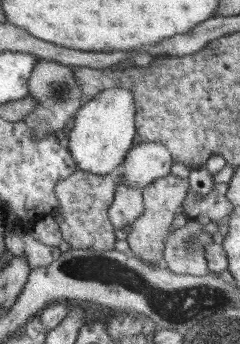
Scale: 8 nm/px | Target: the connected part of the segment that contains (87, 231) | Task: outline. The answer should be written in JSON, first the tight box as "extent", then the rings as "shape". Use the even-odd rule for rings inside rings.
{"extent":[55,170,114,252],"shape":[[[80,170],[66,179],[59,181],[55,194],[59,198],[60,207],[57,214],[64,215],[59,223],[63,240],[70,243],[71,249],[94,250],[107,252],[114,247],[114,227],[108,219],[108,207],[114,197],[114,179],[112,175],[96,175]]]}

